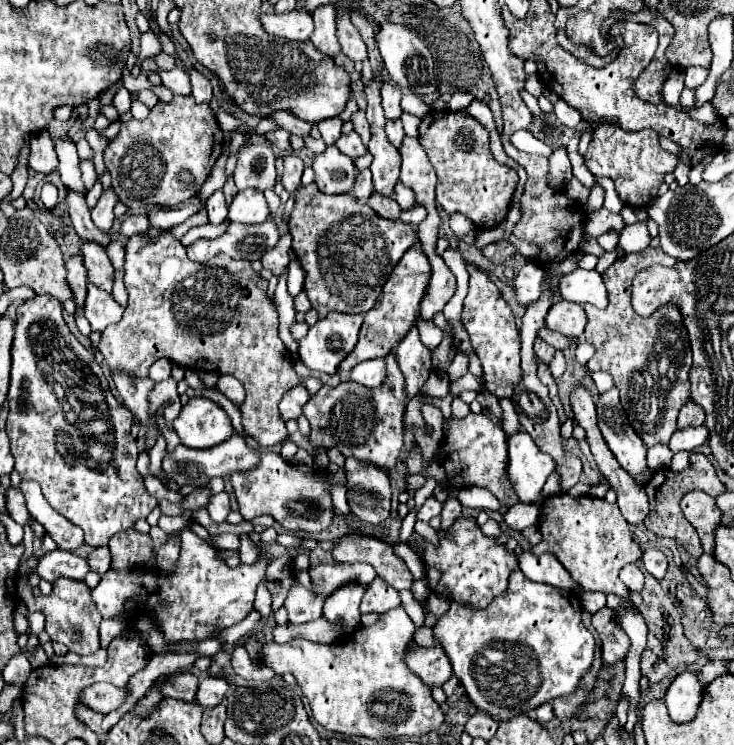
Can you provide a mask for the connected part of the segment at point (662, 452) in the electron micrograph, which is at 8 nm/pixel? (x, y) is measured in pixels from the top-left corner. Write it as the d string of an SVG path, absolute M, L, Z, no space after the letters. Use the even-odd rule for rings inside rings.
M656 445L656 447L650 447L646 451L646 461L648 461L648 467L652 471L658 471L658 469L666 469L672 461L672 451L666 447L666 445Z

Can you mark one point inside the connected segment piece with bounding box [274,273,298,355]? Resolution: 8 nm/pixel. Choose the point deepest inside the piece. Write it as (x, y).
(284, 304)

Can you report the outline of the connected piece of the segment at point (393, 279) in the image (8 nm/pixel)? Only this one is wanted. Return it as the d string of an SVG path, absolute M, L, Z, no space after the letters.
M410 247L388 275L376 305L370 309L370 313L364 315L358 345L354 353L350 353L350 357L346 357L342 365L338 365L338 373L346 375L354 365L362 361L386 357L386 353L390 353L404 339L418 317L418 301L422 301L422 293L426 293L426 281L430 281L430 261L420 247Z

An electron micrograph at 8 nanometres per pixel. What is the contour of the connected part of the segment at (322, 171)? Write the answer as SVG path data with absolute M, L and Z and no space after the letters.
M330 145L322 155L316 155L312 169L316 173L318 189L326 195L348 193L354 185L354 161L340 153L336 145Z

